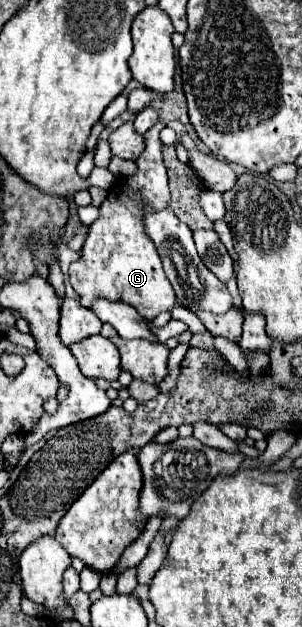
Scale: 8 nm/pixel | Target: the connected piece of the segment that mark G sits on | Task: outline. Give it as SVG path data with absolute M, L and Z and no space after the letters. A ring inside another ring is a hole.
M158 122L144 134L146 150L136 160L136 164L140 164L136 174L122 178L122 182L116 180L108 190L108 196L100 206L100 216L90 226L80 260L70 264L70 284L84 308L92 308L98 298L106 298L110 302L126 302L134 306L142 318L154 320L160 312L170 312L176 304L170 280L162 270L162 260L154 242L144 232L142 220L142 204L157 212L165 208L171 198L162 162L162 142L158 136L162 128L164 124Z

